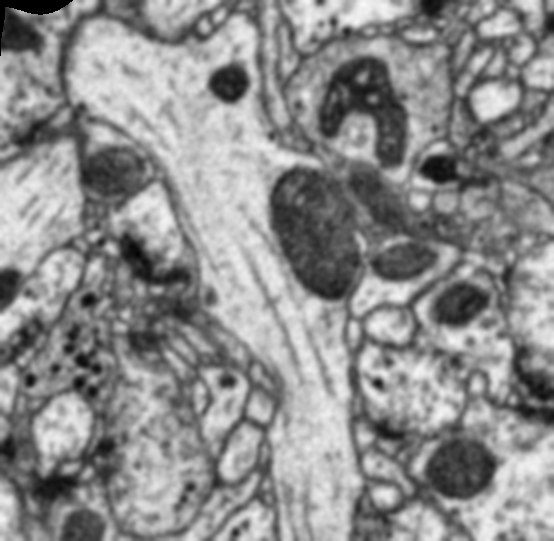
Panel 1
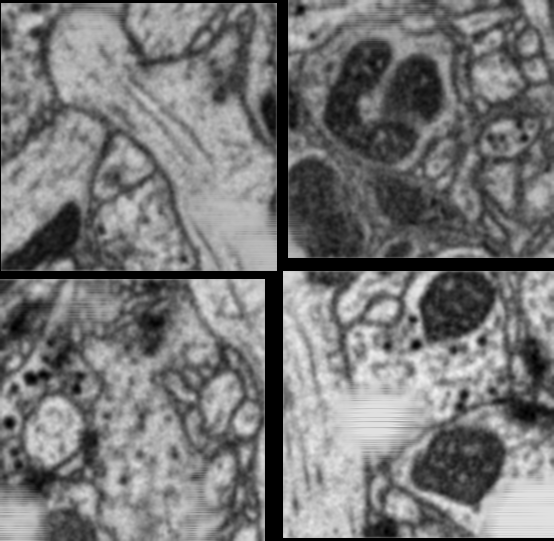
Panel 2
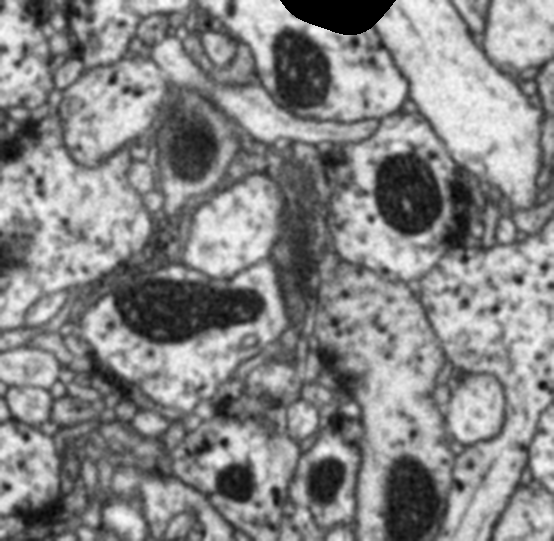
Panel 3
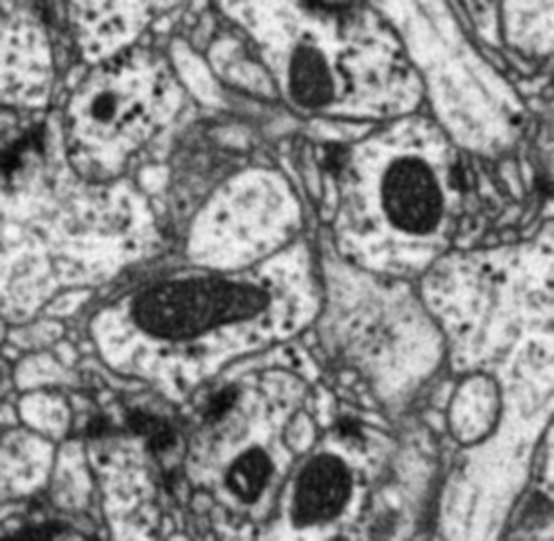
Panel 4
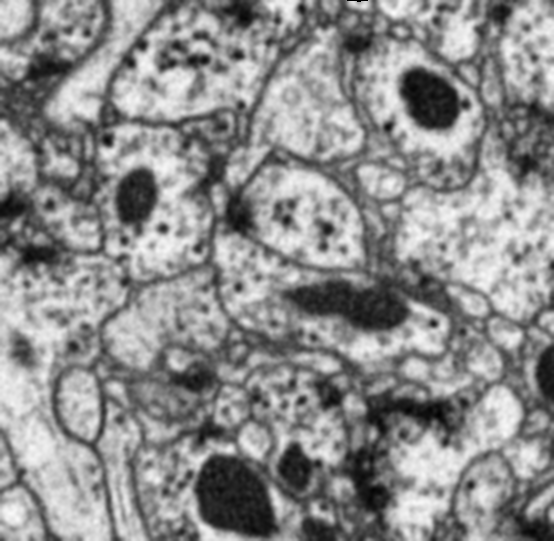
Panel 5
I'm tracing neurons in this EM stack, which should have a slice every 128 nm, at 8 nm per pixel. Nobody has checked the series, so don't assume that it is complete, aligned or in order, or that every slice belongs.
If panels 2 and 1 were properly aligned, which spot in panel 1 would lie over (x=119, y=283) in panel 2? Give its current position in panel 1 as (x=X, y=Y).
(x=132, y=275)

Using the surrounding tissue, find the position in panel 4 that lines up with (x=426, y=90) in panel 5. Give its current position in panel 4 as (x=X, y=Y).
(x=127, y=90)

